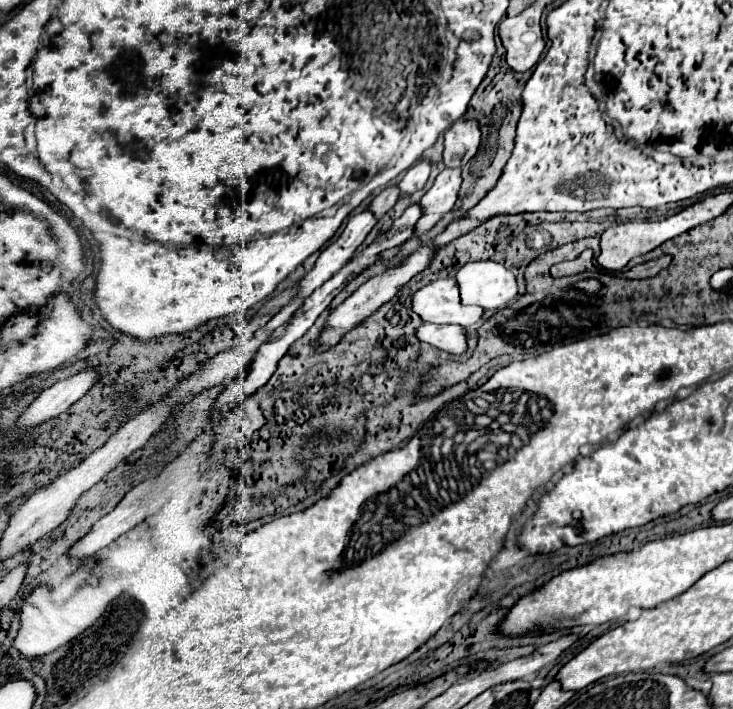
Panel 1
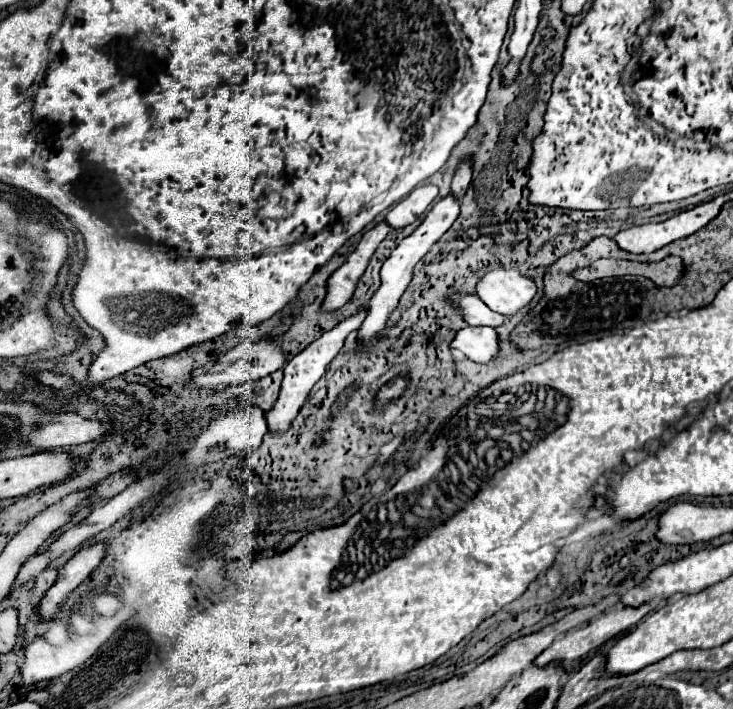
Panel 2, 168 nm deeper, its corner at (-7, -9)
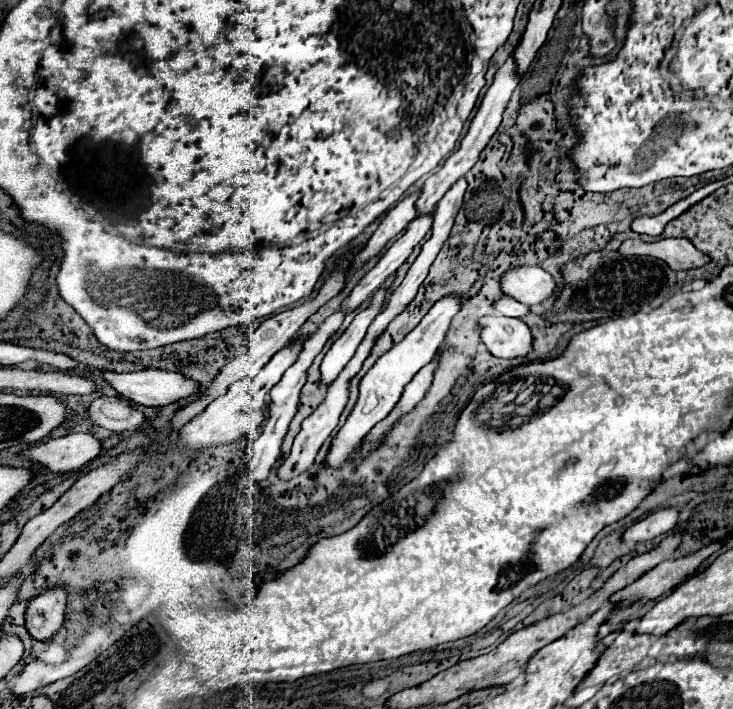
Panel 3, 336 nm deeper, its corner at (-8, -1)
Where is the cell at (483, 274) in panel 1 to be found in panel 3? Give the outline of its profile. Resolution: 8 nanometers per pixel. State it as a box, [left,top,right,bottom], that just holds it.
[500,267,556,305]

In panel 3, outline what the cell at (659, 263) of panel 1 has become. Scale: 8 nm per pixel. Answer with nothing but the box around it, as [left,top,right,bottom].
[620,237,710,271]

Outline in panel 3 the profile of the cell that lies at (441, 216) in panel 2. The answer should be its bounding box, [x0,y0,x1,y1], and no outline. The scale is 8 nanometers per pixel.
[320,277,392,385]

